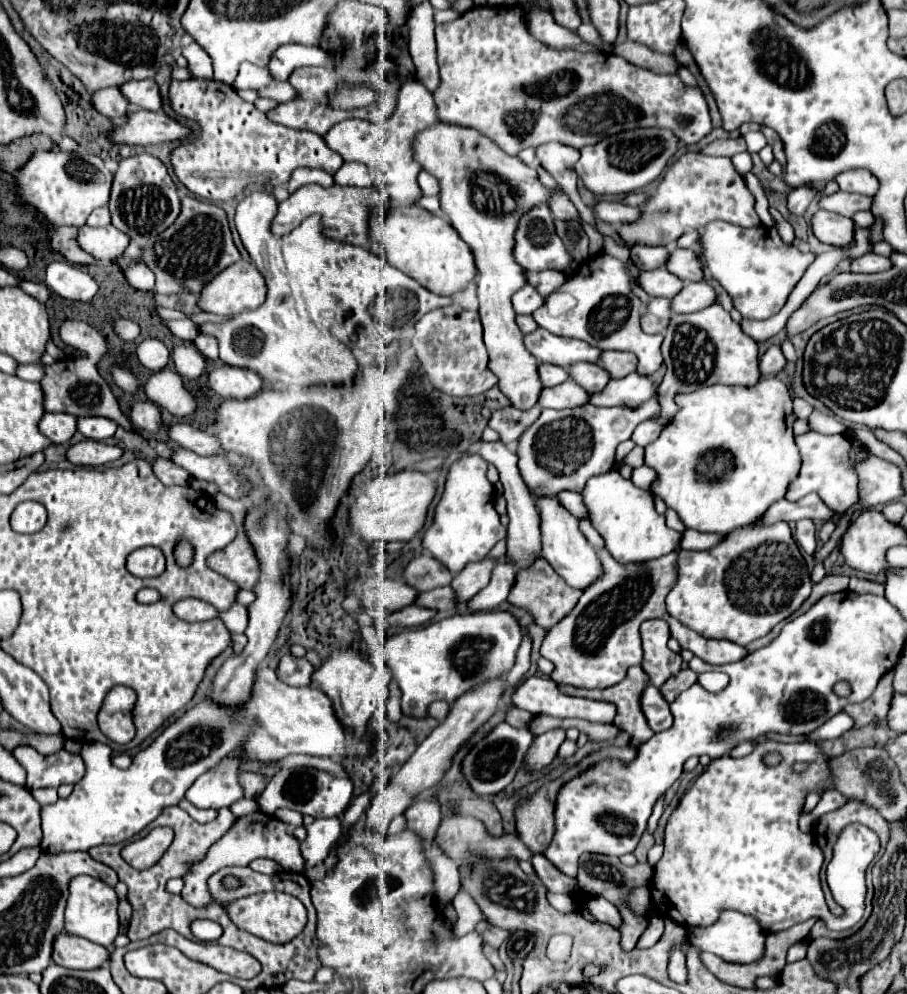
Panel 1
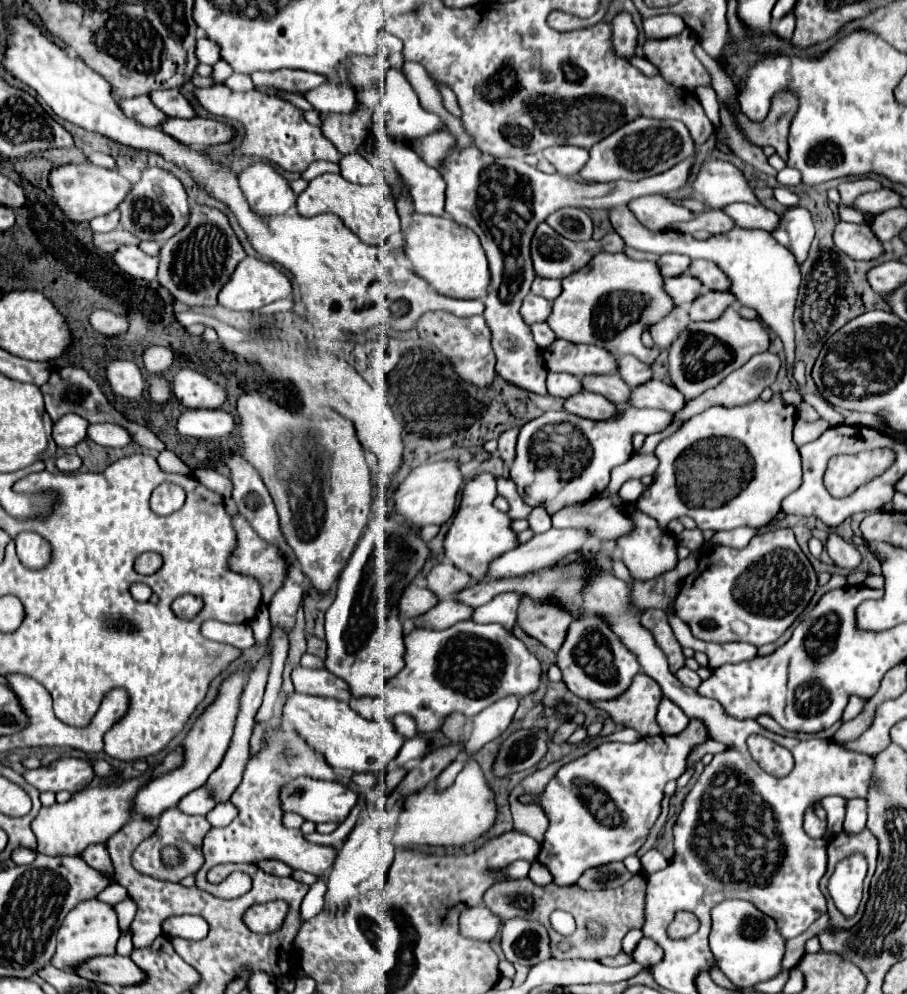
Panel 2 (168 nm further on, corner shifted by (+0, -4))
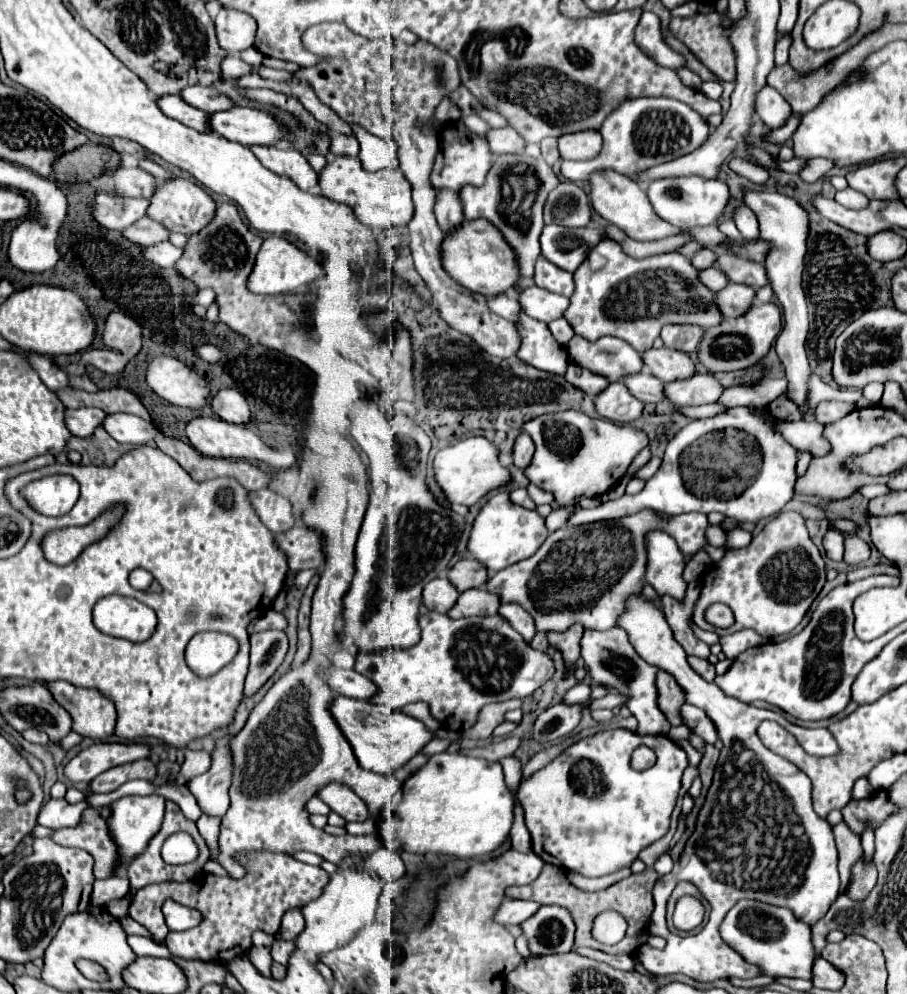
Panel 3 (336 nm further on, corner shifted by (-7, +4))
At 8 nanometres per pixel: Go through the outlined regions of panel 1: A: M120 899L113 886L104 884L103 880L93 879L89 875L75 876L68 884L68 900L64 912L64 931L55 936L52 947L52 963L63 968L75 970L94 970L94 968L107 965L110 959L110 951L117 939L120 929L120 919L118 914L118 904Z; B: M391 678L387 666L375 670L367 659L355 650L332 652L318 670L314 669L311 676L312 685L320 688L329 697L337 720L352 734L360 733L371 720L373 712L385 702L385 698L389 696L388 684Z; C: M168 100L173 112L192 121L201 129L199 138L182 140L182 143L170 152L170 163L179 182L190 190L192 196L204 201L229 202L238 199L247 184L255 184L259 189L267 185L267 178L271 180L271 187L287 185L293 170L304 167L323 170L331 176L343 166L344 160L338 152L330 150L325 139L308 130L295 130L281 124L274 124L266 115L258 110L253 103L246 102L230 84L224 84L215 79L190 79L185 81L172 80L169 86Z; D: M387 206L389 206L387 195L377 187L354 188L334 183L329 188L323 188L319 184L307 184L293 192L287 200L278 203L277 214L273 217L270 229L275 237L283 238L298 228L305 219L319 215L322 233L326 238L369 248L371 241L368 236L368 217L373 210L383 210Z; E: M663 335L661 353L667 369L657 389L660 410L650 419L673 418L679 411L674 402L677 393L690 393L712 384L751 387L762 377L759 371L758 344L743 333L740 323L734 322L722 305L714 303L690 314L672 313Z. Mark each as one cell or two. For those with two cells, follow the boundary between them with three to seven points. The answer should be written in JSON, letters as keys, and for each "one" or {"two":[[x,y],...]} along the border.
{"A":{"two":[[63,931],[89,939],[110,949]]},"B":"one","C":"one","D":"one","E":"one"}

